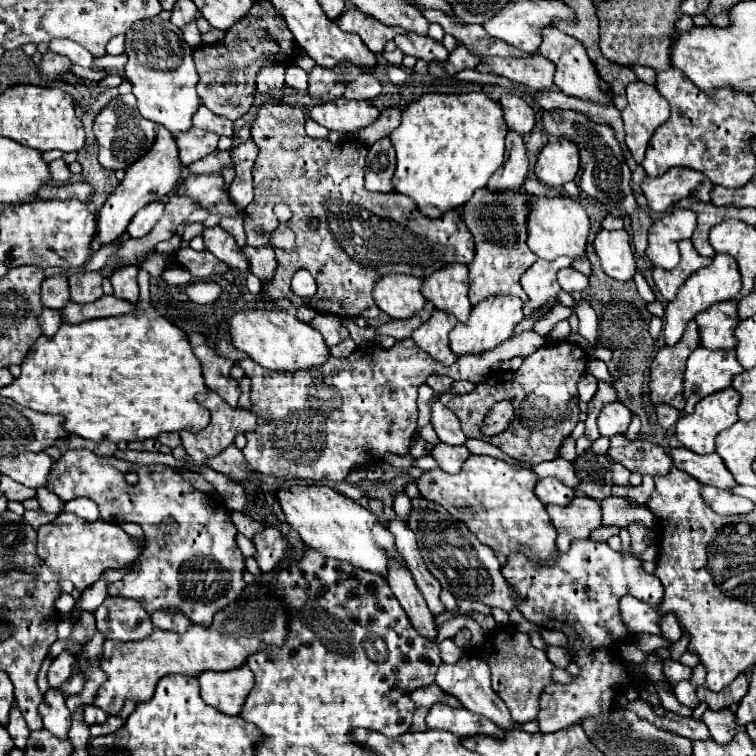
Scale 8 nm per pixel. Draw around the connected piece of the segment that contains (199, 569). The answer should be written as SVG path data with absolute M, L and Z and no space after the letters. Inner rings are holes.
M67 450L51 468L49 492L53 492L59 500L73 500L79 496L85 496L93 500L99 506L101 518L113 524L123 522L135 522L145 532L145 552L141 552L137 560L137 571L132 570L128 574L129 579L117 582L107 582L107 592L123 598L137 600L149 616L157 610L183 610L191 622L195 624L211 624L213 616L223 610L227 604L235 602L241 596L241 590L245 588L245 582L241 578L245 570L245 558L239 552L235 544L235 526L229 520L229 516L207 496L199 490L195 490L187 480L181 476L175 476L171 468L167 466L137 466L125 460L119 460L115 456L97 456L91 450ZM135 472L139 476L137 484L127 484L125 474Z

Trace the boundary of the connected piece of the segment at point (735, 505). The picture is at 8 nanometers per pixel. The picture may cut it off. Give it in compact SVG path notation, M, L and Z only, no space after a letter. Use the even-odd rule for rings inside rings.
M703 486L701 490L703 500L721 514L747 514L755 508L755 504L743 496L735 496L729 490L713 488L713 486Z

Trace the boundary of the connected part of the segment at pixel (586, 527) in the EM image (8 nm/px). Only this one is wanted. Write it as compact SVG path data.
M575 496L567 506L547 506L547 514L557 530L557 550L567 552L571 540L587 538L591 530L601 526L601 506L587 496Z

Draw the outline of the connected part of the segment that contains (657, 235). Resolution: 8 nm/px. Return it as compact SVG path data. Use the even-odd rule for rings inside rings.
M673 210L671 214L659 218L649 228L649 244L645 256L653 266L663 270L673 270L679 264L677 242L691 238L697 216L691 210Z

